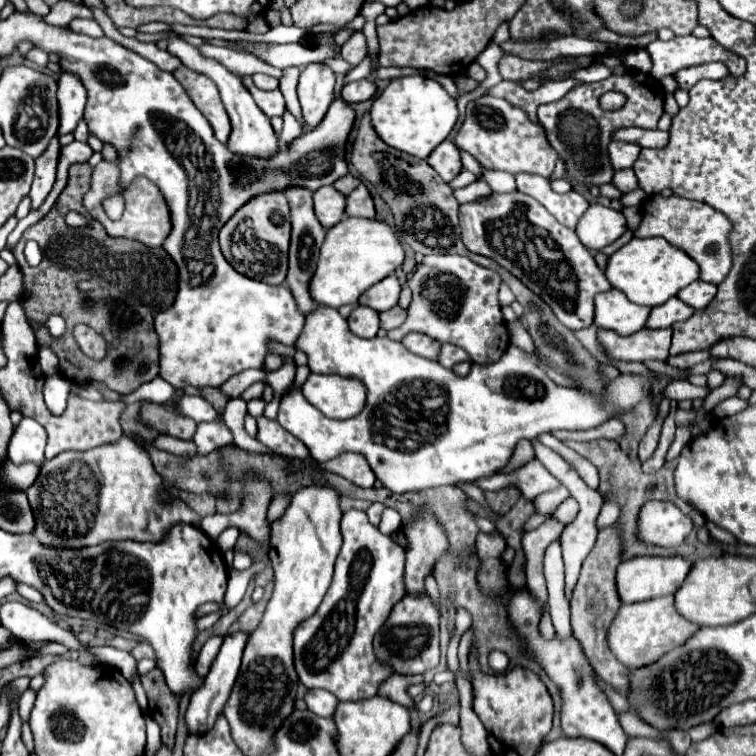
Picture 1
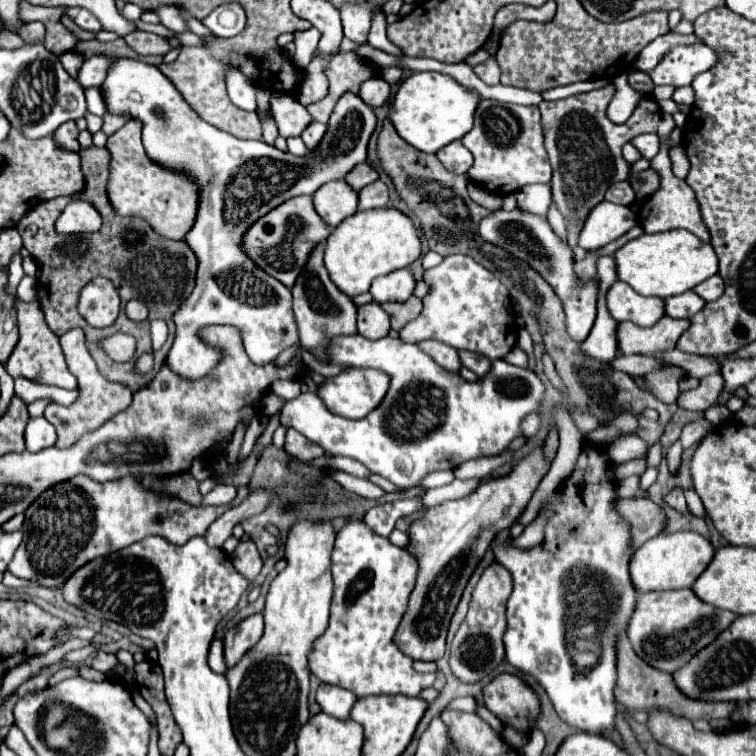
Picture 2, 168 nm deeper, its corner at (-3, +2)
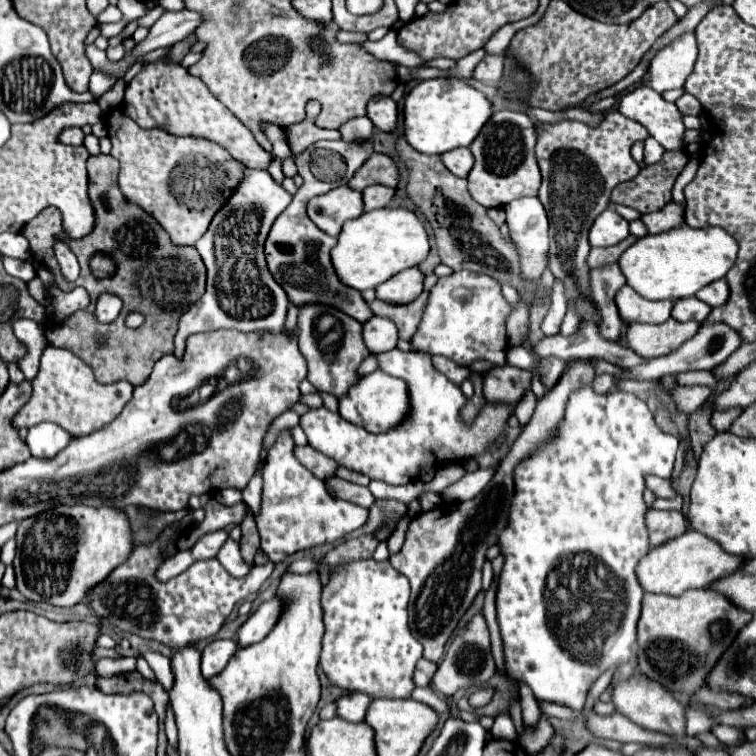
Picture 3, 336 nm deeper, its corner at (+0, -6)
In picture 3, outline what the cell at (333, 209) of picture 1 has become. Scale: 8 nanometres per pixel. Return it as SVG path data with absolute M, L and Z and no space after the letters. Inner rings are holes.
M338 186L322 196L314 196L306 204L310 220L326 234L338 236L346 220L358 218L364 214L362 192L352 190L350 186Z

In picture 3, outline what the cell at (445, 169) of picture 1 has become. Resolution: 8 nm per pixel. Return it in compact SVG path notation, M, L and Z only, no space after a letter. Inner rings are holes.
M466 148L466 150L450 150L450 154L442 154L442 162L452 174L458 174L460 178L466 178L468 172L472 170L474 156L472 156L470 148Z

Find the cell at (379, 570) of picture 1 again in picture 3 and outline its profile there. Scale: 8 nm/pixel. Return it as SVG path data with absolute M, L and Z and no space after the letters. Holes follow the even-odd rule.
M368 558L336 568L336 574L330 576L328 586L322 590L326 630L322 638L320 666L332 684L356 692L366 692L372 698L410 698L414 690L412 672L416 662L422 658L422 644L412 636L408 628L408 598L408 580L398 574L388 560L374 562Z

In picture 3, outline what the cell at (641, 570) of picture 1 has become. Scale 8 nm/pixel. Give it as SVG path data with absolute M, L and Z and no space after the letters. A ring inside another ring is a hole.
M688 530L682 536L658 546L658 548L652 548L640 560L636 572L638 572L640 584L646 592L680 596L682 592L690 590L690 588L706 588L706 586L710 586L710 582L716 582L716 580L732 574L734 570L738 570L742 566L744 560L746 560L744 556L728 554L726 550L722 550L722 546L718 542L714 542L712 538L706 538L706 534Z

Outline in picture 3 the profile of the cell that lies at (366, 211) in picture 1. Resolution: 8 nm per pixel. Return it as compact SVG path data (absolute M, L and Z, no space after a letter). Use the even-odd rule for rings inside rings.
M368 186L362 194L364 194L366 210L376 210L376 208L384 208L390 204L394 190L388 186Z

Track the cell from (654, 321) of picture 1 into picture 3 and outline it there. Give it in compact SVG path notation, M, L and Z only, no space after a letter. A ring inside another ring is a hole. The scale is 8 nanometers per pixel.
M690 296L690 298L680 298L674 302L674 308L672 308L672 316L678 320L678 322L688 322L688 320L694 320L694 322L704 322L710 314L710 306L706 302L700 302L696 296Z

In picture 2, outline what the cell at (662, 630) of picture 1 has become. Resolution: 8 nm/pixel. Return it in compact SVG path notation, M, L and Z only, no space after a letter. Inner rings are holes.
M689 588L645 592L637 598L635 612L629 620L627 636L635 654L641 660L645 660L657 670L673 672L685 666L685 662L689 662L689 658L693 658L697 650L713 642L713 638L717 638L717 634L721 634L721 630L725 630L735 618L737 616L729 614L727 610L705 606L705 602L699 602L699 598L695 598L693 590Z

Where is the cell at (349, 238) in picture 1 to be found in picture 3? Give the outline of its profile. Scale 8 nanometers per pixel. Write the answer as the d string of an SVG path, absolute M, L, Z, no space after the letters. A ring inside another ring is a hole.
M378 208L346 222L338 244L332 248L332 262L338 278L356 290L376 288L394 274L418 266L430 252L424 222L408 208Z

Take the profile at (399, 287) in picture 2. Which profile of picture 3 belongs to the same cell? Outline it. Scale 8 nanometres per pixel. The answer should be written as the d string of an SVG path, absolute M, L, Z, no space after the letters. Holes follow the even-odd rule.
M418 266L398 272L394 278L386 280L376 288L376 296L390 304L408 304L424 290L424 274Z

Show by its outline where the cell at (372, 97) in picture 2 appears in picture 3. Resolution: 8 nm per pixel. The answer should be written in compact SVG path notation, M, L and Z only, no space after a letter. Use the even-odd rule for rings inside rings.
M372 98L368 102L368 118L382 132L392 132L398 124L398 106L392 98Z

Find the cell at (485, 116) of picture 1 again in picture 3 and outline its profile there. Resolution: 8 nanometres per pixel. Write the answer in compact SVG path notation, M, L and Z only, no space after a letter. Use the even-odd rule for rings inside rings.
M500 110L490 118L478 142L470 146L476 162L468 174L470 196L484 208L502 208L522 196L536 196L540 188L540 168L534 156L536 130L534 122L522 112Z

